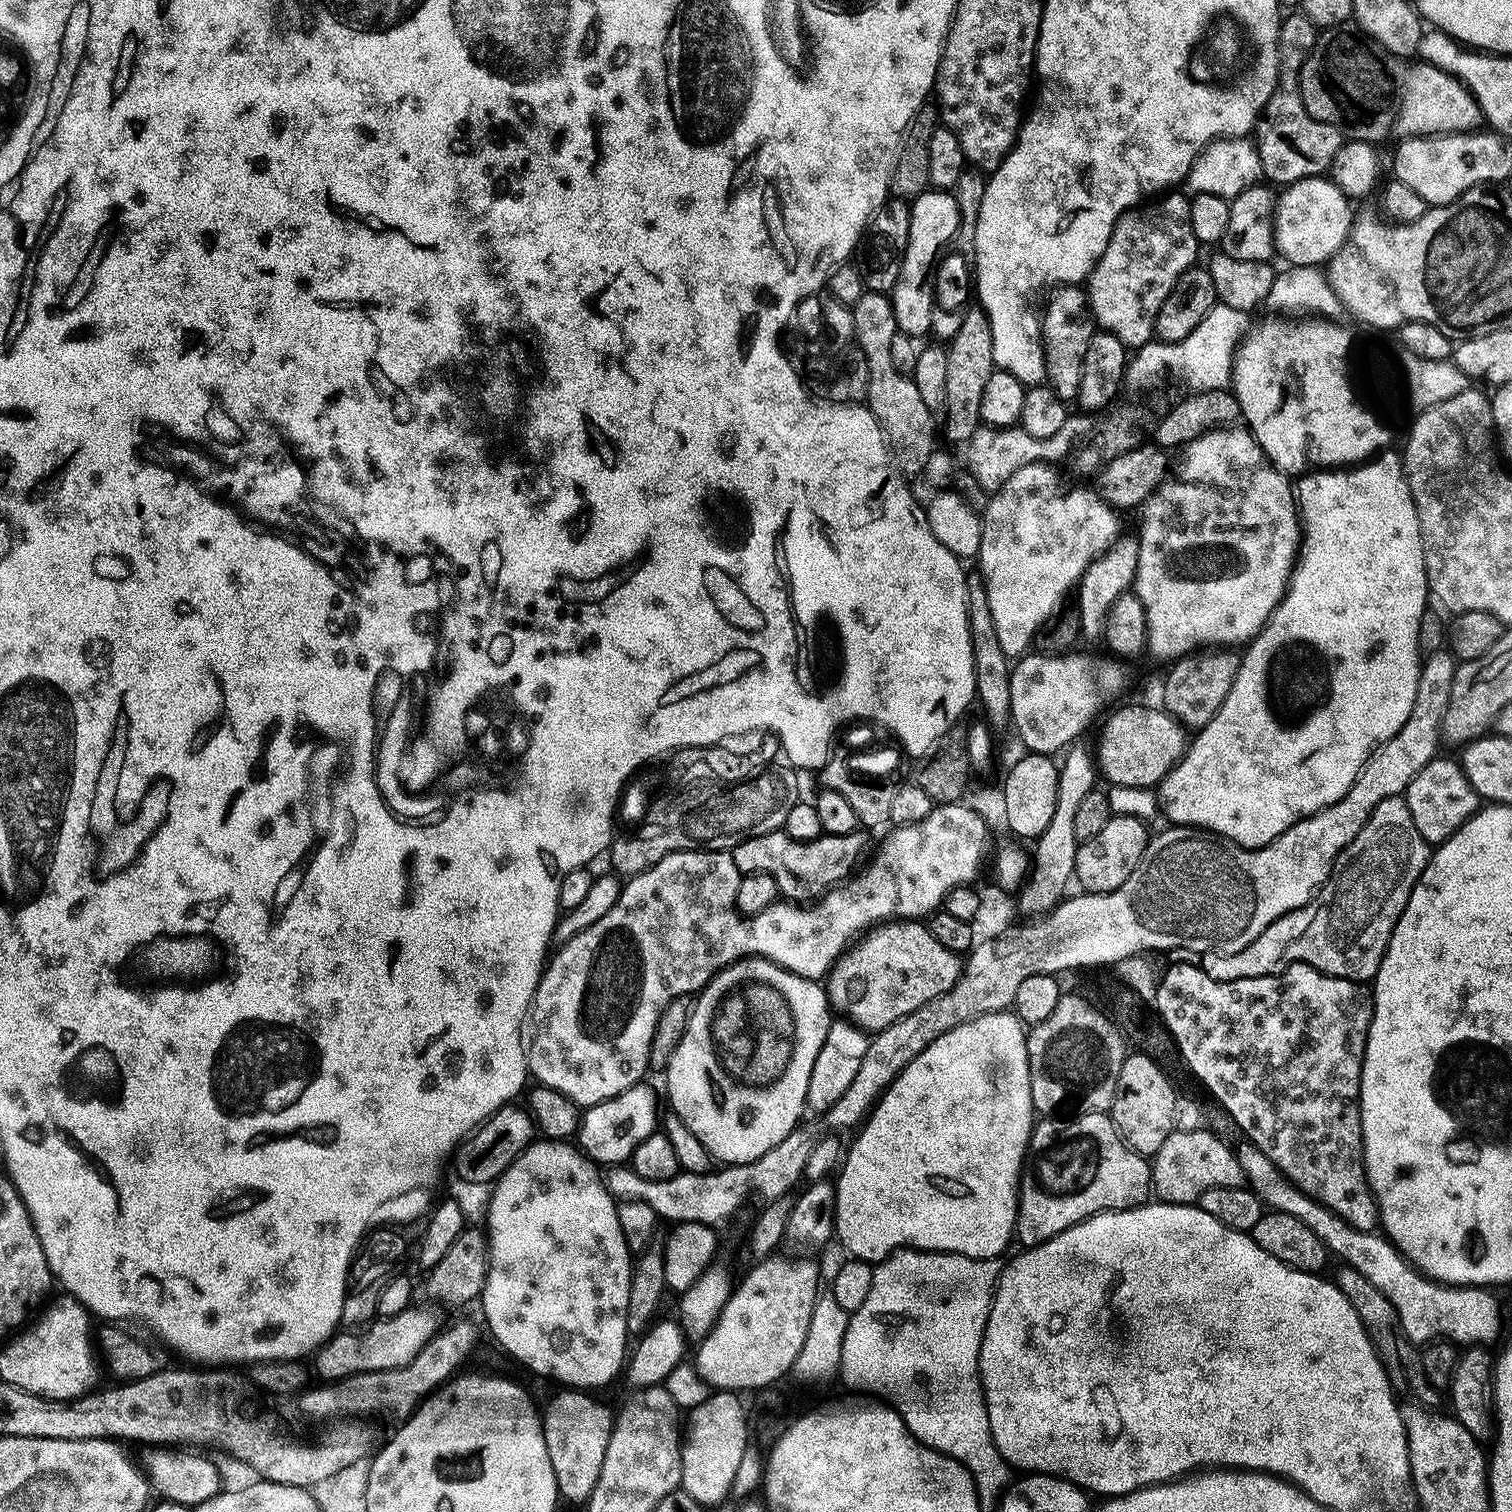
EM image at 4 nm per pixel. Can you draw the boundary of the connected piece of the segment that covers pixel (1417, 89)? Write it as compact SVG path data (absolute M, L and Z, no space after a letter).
M1432 62L1409 71L1404 82L1400 117L1396 120L1396 132L1402 134L1401 137L1456 136L1460 132L1477 131L1484 123L1484 111L1457 76L1438 70Z

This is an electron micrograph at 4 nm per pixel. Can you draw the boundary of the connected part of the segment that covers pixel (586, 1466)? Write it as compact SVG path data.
M564 1390L554 1397L548 1408L545 1407L542 1419L544 1421L544 1437L547 1450L550 1453L551 1465L554 1466L556 1484L559 1486L561 1497L567 1502L583 1505L587 1503L596 1489L598 1478L601 1477L605 1465L606 1452L609 1450L610 1438L613 1436L616 1412L594 1400L589 1393L582 1390Z

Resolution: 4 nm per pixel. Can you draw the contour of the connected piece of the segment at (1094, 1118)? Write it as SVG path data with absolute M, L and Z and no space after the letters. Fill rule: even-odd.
M1086 1114L1085 1116L1073 1115L1071 1118L1044 1118L1035 1125L1032 1132L1030 1159L1027 1161L1026 1171L1020 1181L1020 1213L1016 1219L1016 1236L1019 1243L1020 1240L1024 1243L1023 1247L1025 1249L1037 1248L1054 1238L1058 1238L1058 1234L1078 1226L1084 1220L1089 1220L1095 1216L1113 1214L1112 1212L1128 1212L1131 1208L1136 1208L1136 1210L1143 1209L1144 1205L1153 1199L1153 1196L1151 1163L1141 1156L1139 1152L1135 1152L1124 1143L1123 1138L1118 1134L1118 1130L1112 1124L1111 1115Z

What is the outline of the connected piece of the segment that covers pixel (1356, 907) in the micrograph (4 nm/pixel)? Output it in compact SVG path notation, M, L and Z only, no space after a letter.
M1395 796L1378 810L1366 822L1362 834L1354 838L1350 846L1338 858L1328 883L1302 910L1283 916L1258 942L1251 944L1242 954L1221 956L1218 952L1206 952L1202 956L1202 967L1214 982L1238 982L1246 978L1262 978L1263 976L1279 976L1280 973L1294 964L1309 964L1310 967L1324 972L1327 976L1337 976L1343 980L1357 982L1375 981L1378 970L1384 961L1390 938L1406 910L1412 897L1412 891L1418 886L1422 874L1428 869L1430 845L1426 838L1414 826L1414 814L1410 814L1410 806L1404 796Z

